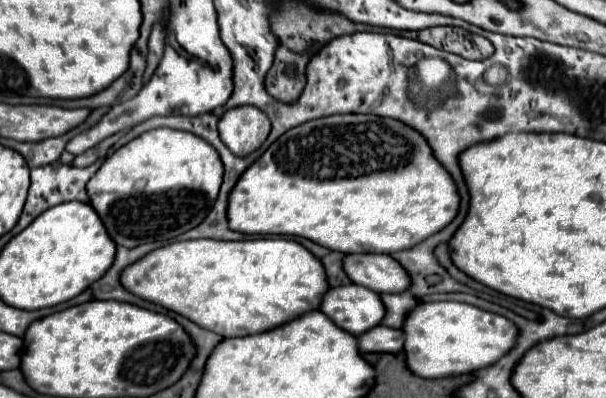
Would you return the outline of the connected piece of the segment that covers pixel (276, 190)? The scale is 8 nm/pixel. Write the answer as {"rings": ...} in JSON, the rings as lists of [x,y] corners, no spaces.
{"rings":[[[331,115],[303,123],[281,135],[247,169],[229,195],[229,227],[247,235],[295,235],[331,251],[397,253],[445,229],[459,213],[457,185],[433,157],[417,129],[379,115]]]}

